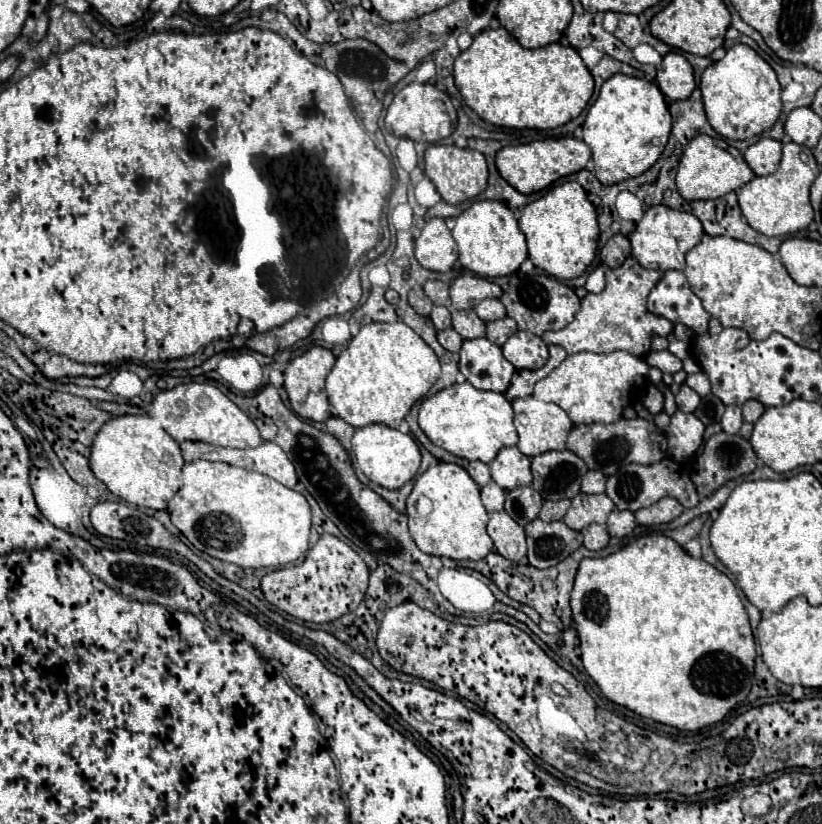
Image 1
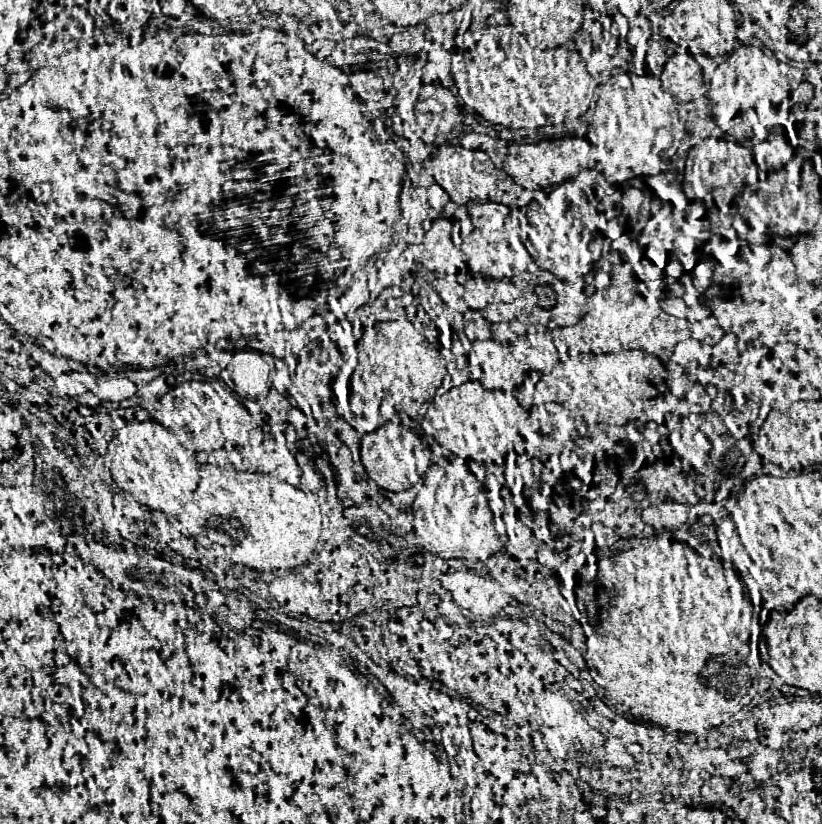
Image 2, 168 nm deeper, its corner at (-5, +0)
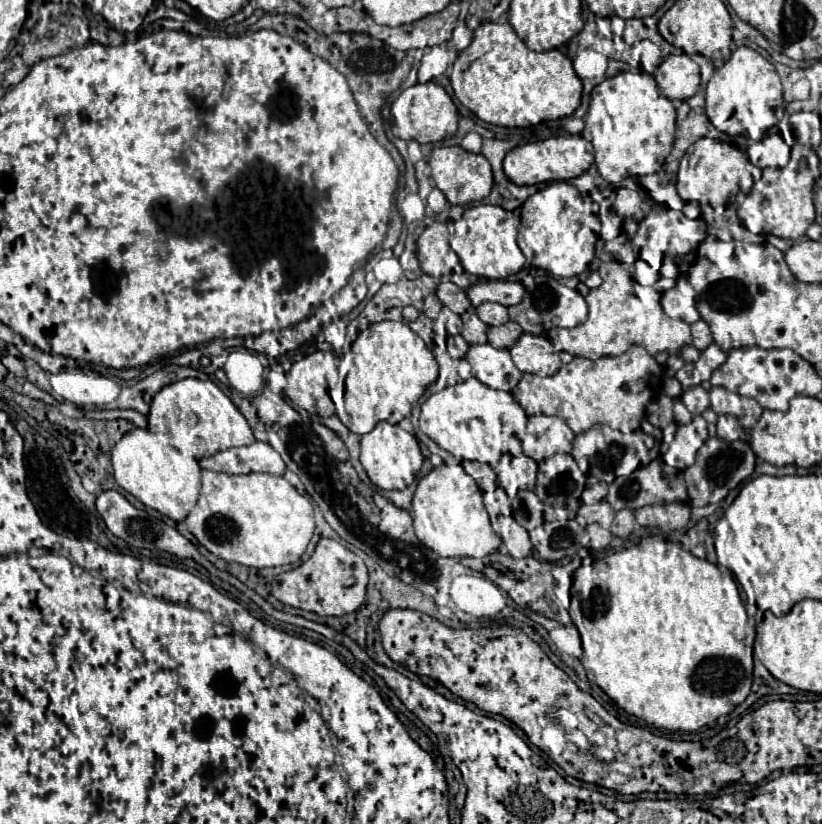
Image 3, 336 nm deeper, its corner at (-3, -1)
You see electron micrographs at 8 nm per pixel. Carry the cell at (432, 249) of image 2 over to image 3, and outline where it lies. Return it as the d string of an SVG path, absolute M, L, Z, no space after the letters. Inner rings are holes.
M436 221L424 229L416 241L418 261L424 273L432 277L444 277L460 269L460 259L448 243L448 229L444 223Z

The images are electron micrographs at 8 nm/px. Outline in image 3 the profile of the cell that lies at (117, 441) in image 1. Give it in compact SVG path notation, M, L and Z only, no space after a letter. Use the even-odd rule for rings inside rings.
M148 429L128 431L112 449L112 467L116 483L132 493L140 503L160 511L172 521L182 521L196 505L200 493L200 465L194 457L182 455L168 443L162 443Z

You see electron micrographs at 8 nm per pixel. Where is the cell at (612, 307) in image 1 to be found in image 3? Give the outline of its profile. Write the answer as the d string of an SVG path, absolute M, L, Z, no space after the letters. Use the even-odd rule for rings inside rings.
M618 261L602 263L598 273L602 275L602 285L586 295L586 303L590 309L588 319L574 329L554 327L548 331L548 339L558 353L566 351L574 357L600 359L606 355L622 355L630 345L640 345L650 355L656 355L660 351L674 355L684 345L692 345L690 325L680 319L668 317L660 305L662 293L654 287L642 287L640 283L636 283L630 265Z

